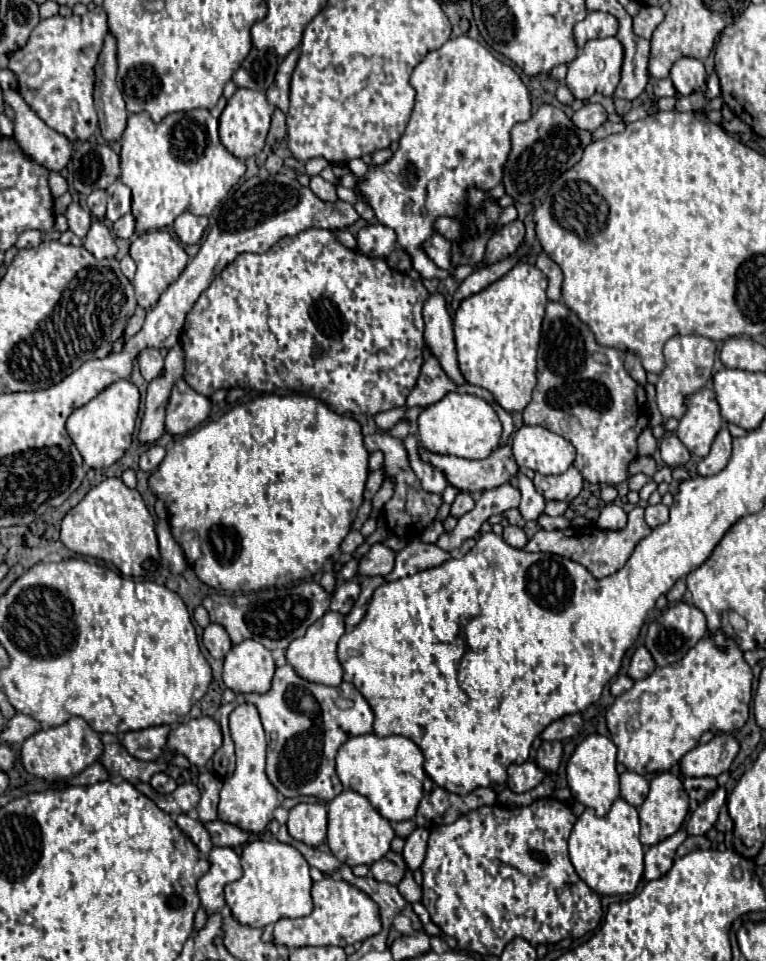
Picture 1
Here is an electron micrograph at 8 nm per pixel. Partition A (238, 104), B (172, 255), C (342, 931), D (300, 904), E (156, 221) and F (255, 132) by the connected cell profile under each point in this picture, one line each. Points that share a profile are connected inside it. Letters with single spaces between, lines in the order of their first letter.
A F
B
C
D
E

